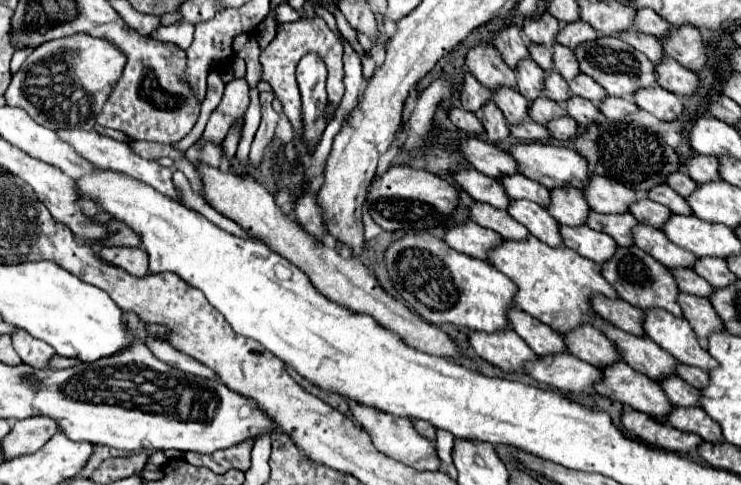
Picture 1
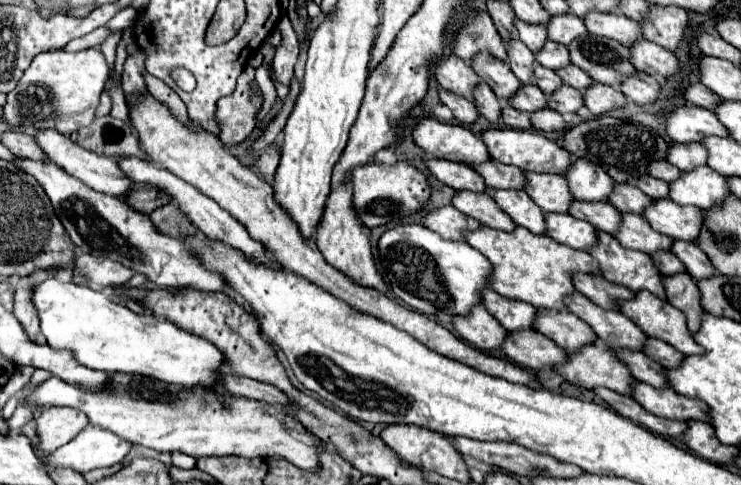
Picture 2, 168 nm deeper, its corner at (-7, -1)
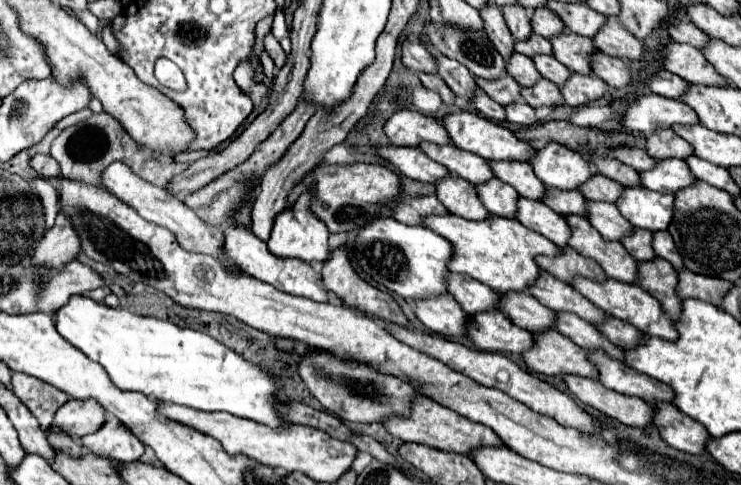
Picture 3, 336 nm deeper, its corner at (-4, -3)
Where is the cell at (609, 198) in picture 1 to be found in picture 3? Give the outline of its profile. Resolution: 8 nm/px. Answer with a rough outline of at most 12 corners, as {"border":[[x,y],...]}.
{"border":[[559,143],[531,161],[547,187],[579,189],[593,175],[589,161]]}

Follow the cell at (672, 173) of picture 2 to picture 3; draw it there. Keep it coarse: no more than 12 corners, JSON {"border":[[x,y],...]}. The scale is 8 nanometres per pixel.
{"border":[[621,147],[615,157],[635,171],[649,171],[657,163],[645,149]]}

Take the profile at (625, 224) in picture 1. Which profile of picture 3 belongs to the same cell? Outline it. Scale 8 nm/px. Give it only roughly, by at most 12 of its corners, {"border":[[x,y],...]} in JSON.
{"border":[[549,189],[545,205],[563,215],[589,217],[581,191]]}

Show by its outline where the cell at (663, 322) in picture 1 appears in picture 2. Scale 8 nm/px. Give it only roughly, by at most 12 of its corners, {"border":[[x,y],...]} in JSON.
{"border":[[650,291],[618,311],[684,355],[702,351],[684,313]]}

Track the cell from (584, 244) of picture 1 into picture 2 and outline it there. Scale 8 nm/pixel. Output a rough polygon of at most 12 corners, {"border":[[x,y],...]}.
{"border":[[544,213],[546,235],[572,249],[596,243],[596,229],[568,213]]}

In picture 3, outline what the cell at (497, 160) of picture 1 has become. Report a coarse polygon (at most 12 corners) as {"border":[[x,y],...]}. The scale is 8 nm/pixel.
{"border":[[409,109],[385,133],[397,147],[453,143],[441,121]]}

